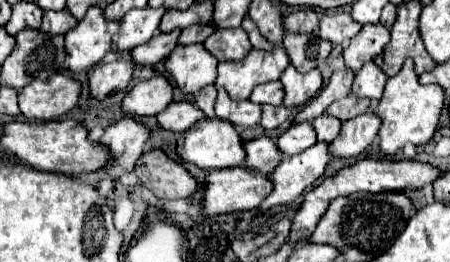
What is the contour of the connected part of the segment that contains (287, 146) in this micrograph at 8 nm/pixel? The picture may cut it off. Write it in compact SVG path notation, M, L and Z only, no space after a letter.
M297 122L297 124L291 124L281 134L281 138L277 140L277 146L285 156L295 156L307 150L309 146L313 146L315 142L317 138L315 138L315 130L311 130L311 122Z

